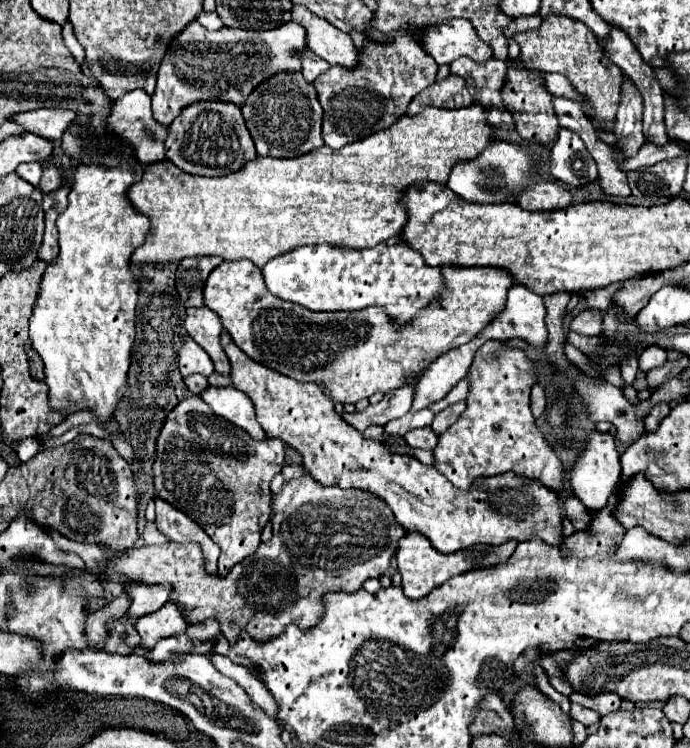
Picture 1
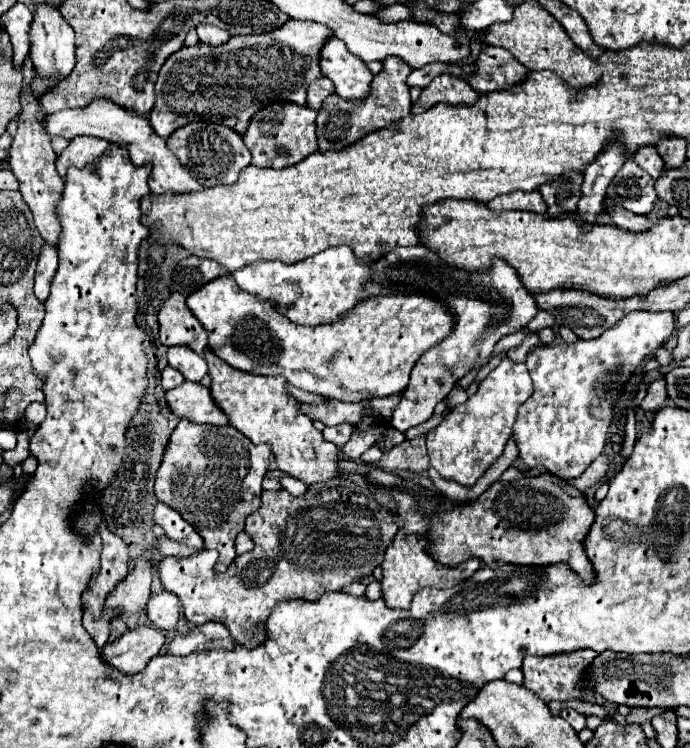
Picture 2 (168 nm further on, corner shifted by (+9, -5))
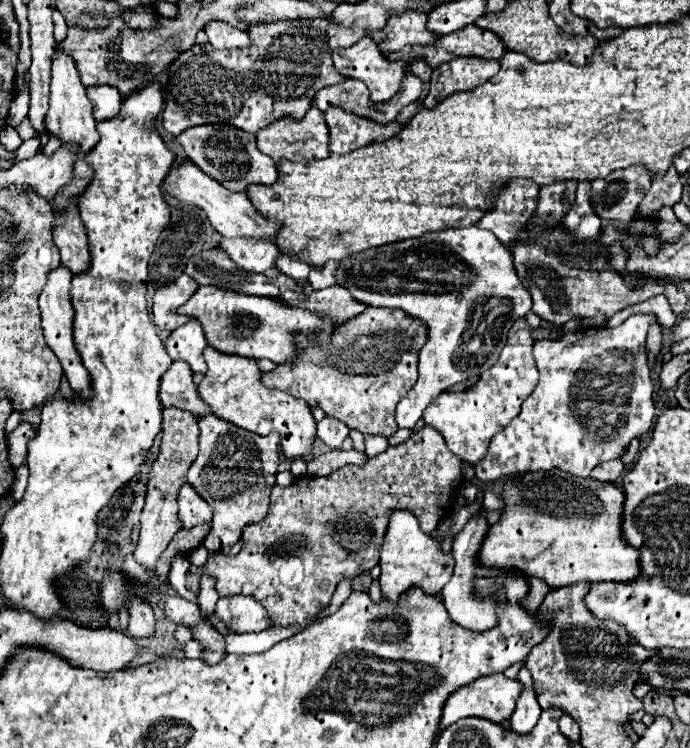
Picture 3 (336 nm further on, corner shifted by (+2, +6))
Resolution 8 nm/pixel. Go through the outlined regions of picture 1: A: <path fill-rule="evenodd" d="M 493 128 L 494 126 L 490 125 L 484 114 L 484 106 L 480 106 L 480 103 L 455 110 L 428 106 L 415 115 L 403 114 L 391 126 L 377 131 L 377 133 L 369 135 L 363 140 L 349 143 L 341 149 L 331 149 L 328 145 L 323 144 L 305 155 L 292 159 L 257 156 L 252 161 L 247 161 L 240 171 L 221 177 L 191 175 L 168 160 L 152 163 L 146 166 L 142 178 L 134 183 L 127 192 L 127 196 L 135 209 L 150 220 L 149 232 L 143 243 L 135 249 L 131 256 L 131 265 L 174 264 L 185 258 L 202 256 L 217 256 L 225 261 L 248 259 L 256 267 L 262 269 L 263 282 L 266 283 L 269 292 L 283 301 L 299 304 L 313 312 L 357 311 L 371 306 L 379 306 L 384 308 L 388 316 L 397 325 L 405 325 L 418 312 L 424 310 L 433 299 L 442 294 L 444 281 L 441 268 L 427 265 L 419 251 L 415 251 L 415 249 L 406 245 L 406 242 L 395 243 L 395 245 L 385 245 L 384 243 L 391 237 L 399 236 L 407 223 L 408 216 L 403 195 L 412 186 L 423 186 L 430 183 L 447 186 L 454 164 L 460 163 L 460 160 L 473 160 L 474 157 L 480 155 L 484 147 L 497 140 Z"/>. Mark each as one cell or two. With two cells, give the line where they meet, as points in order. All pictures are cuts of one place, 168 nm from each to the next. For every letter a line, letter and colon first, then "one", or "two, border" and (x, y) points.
A: two, border (383, 243), (363, 248), (343, 247), (325, 241), (301, 245), (274, 256), (260, 268)

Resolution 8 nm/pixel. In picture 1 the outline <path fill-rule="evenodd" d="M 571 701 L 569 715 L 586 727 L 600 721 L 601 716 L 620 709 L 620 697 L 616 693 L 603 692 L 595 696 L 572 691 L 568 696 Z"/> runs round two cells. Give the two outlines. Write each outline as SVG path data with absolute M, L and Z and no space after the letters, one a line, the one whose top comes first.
M572 691L568 696L571 703L578 703L582 707L587 707L599 713L599 716L608 715L612 711L620 709L620 697L616 693L603 692L595 696L580 694Z
M571 703L570 707L571 711L569 711L569 715L571 715L571 719L574 719L578 722L580 721L580 723L583 723L583 725L586 727L599 722L601 719L599 713L588 709L587 707L582 707L578 703Z

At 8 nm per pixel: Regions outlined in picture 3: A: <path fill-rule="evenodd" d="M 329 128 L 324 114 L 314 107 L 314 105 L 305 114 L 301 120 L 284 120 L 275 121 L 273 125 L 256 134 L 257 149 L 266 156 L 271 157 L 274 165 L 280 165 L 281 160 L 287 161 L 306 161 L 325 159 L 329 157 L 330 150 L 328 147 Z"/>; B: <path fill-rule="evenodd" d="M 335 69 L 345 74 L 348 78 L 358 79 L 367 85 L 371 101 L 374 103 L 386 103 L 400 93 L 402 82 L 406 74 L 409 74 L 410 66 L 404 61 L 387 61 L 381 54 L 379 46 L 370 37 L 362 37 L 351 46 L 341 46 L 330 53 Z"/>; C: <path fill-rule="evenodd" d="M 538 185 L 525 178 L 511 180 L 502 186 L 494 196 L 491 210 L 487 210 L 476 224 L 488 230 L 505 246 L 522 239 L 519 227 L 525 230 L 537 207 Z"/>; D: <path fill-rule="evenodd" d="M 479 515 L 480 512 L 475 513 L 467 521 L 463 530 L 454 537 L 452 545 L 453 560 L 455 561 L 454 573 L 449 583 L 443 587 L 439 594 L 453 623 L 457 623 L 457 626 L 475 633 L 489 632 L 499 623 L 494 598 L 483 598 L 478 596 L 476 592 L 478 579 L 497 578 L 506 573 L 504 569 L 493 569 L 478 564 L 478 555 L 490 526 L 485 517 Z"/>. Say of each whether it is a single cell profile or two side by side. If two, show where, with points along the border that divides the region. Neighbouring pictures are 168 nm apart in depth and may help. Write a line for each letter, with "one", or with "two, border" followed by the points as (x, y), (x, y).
A: one
B: one
C: one
D: one

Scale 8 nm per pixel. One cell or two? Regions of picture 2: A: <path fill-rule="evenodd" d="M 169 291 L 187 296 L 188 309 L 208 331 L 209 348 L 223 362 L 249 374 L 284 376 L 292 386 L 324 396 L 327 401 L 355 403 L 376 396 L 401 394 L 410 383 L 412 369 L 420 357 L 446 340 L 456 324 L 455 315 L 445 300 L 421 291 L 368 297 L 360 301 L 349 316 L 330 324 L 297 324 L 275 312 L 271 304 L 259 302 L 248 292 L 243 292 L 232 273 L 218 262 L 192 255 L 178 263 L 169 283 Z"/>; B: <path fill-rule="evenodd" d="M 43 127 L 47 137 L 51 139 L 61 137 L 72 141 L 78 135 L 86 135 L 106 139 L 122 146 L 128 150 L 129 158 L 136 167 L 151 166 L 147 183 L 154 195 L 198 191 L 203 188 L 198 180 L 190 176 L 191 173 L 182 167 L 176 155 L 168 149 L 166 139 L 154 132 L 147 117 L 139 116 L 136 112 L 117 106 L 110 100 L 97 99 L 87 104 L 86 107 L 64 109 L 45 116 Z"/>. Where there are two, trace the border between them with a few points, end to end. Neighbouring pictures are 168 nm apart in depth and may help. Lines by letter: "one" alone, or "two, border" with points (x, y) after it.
A: two, border (228, 273), (217, 275), (208, 280), (187, 297)
B: one

